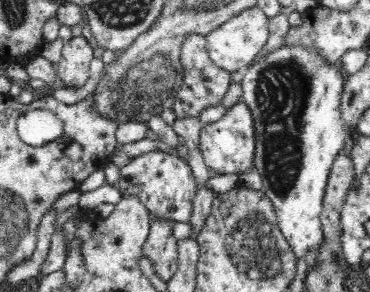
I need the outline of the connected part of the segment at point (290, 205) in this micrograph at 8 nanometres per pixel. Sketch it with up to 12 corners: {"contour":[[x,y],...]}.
{"contour":[[310,45],[243,73],[253,168],[302,259],[349,147],[344,75]]}

